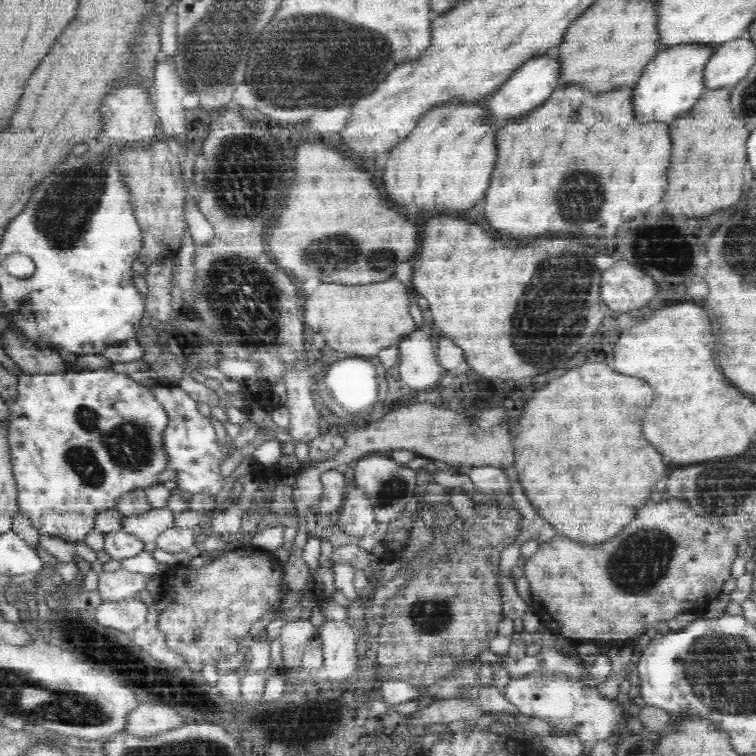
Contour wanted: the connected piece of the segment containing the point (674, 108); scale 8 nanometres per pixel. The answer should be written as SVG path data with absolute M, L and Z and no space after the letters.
M692 44L669 46L658 51L632 88L631 104L634 105L635 120L641 123L671 123L688 113L706 91L703 71L714 48L711 45Z

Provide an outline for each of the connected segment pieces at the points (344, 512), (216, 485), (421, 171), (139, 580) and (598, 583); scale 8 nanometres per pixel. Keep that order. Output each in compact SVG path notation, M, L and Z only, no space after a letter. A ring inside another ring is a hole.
M359 488L348 491L339 515L334 515L333 523L328 527L342 530L348 536L363 537L374 524L374 511L366 493Z
M158 383L150 386L152 390L158 394L158 403L162 404L170 418L170 426L166 428L166 454L170 454L170 466L166 466L166 469L176 471L176 486L187 496L196 493L216 496L228 479L224 480L220 471L220 465L226 458L220 451L219 439L210 419L200 414L196 401L179 387Z
M485 99L480 101L448 101L444 105L435 106L424 114L422 122L418 122L416 130L404 138L392 152L390 160L384 168L384 188L394 204L400 208L416 208L416 210L468 210L480 198L484 198L490 178L494 172L495 134L498 127L490 123L486 113Z
M122 568L116 570L110 570L107 572L104 570L98 574L98 587L97 593L100 595L101 602L116 602L124 599L130 599L134 597L137 592L144 589L146 583L151 578L140 572L130 572Z
M672 498L656 506L644 506L626 530L598 546L556 534L550 542L539 544L537 551L525 562L523 575L530 585L534 611L541 618L542 626L554 635L570 640L624 640L644 634L647 628L657 626L661 620L672 620L678 612L696 611L696 608L704 612L710 598L718 596L722 585L731 578L730 567L735 558L736 548L730 542L730 532L696 516L686 502ZM660 534L666 534L670 540L658 548Z

